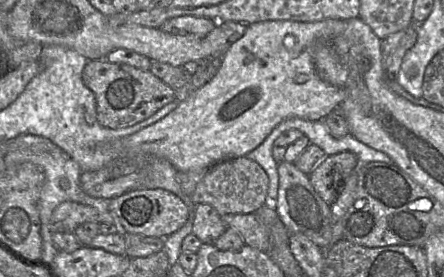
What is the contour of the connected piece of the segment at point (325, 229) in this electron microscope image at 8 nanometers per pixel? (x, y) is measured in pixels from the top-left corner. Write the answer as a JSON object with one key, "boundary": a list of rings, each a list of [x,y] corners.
{"boundary":[[[286,160],[278,164],[278,174],[279,187],[275,210],[287,230],[304,234],[323,250],[343,239],[341,219],[334,218],[331,205],[315,191],[308,175]]]}

